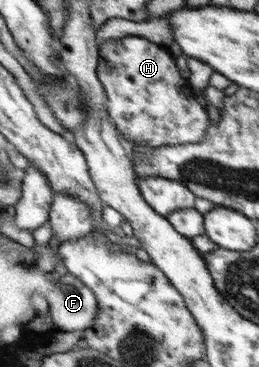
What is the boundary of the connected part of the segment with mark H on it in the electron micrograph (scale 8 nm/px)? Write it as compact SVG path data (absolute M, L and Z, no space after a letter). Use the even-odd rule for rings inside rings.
M137 36L107 41L100 46L99 77L109 97L109 112L124 139L159 148L199 143L209 132L207 111L195 99L196 93L189 91L188 79L179 75L167 46Z

